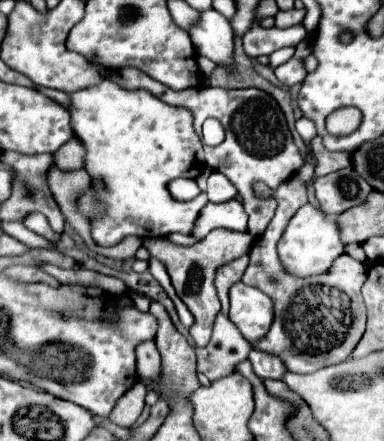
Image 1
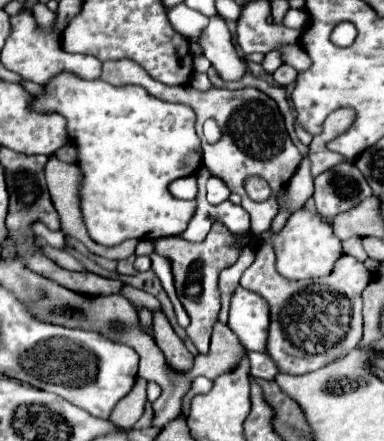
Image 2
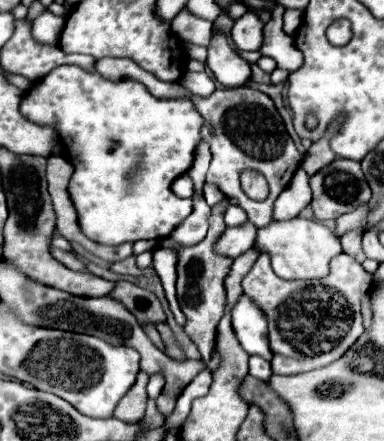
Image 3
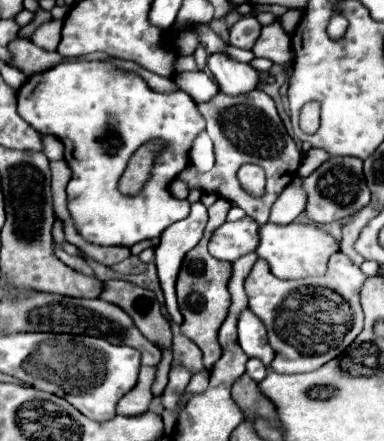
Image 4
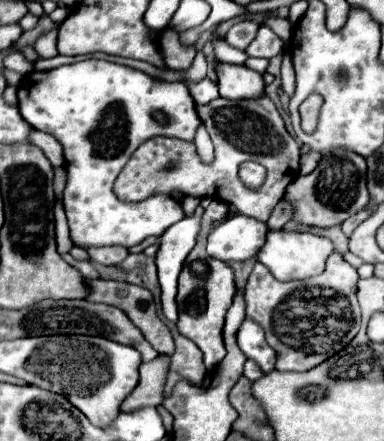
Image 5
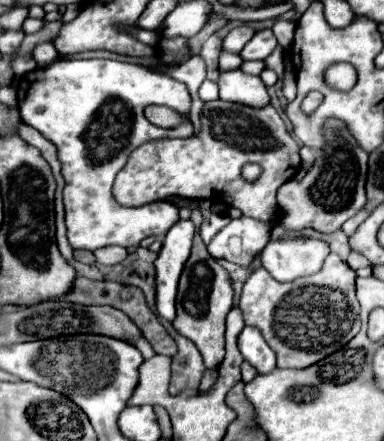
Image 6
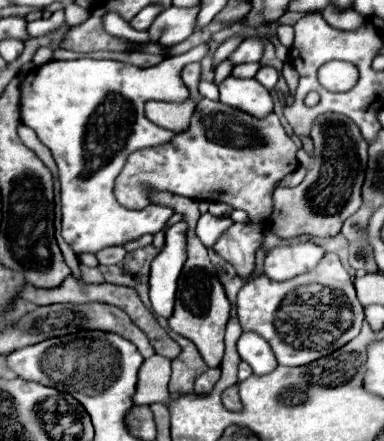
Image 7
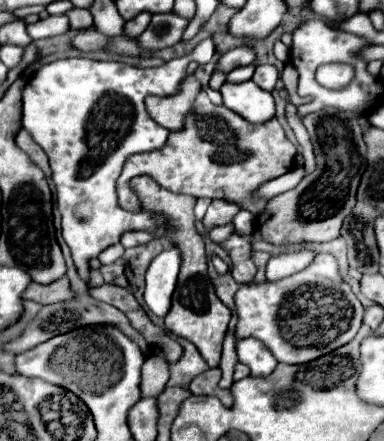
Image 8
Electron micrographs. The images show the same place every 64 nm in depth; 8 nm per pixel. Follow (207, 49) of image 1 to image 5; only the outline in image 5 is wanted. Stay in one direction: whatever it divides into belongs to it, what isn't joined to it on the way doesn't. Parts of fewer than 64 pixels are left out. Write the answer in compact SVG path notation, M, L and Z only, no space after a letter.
M216 64L218 72L218 88L220 96L228 100L258 100L264 96L264 80L258 72L244 68L244 66L232 66L232 64Z

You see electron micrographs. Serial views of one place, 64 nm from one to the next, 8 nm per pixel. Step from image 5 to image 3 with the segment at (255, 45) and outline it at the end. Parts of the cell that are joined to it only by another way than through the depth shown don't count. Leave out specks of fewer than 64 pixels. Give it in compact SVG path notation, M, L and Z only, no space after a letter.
M276 6L272 10L270 22L264 26L264 42L262 42L260 54L274 58L278 68L284 68L284 70L292 72L292 70L300 68L302 52L294 46L294 38L284 34L282 14L284 14L282 6Z

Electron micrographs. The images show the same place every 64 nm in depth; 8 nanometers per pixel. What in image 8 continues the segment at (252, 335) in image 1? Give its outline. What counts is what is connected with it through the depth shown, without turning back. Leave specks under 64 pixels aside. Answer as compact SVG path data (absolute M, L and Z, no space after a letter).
M256 338L238 340L236 350L238 350L238 360L250 368L252 376L268 376L278 364L272 352Z

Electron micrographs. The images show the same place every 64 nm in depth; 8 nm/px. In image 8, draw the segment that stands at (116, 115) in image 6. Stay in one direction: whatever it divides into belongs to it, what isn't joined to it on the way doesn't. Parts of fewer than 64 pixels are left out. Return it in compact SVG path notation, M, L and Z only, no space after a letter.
M206 38L188 56L170 60L160 68L144 68L144 70L128 66L128 64L120 64L120 62L98 62L98 60L88 60L88 58L56 60L42 66L34 74L34 78L26 84L22 92L22 128L30 132L34 142L42 146L42 150L46 152L50 160L52 182L56 186L56 198L58 198L58 210L62 214L62 236L72 252L72 260L84 282L90 280L90 260L96 258L104 248L120 242L122 232L150 230L158 224L154 214L124 212L118 206L118 196L116 196L116 178L120 176L120 168L124 160L132 156L134 152L146 152L144 148L148 150L162 148L170 132L164 126L158 126L148 116L144 108L144 98L148 94L156 94L156 96L176 94L182 78L186 76L186 66L190 64L190 60L210 60L214 52L216 52L214 40Z

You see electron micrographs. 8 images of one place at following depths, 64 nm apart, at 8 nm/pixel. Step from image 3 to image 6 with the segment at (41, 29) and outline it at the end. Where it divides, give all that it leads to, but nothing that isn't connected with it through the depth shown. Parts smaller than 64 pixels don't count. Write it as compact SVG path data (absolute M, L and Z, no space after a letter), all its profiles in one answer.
M44 42L44 44L38 44L36 46L36 50L33 50L32 58L38 64L48 64L48 62L54 62L54 58L58 58L58 52L56 52L54 44Z

